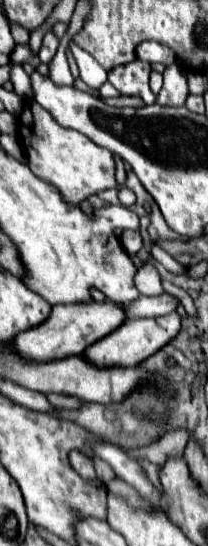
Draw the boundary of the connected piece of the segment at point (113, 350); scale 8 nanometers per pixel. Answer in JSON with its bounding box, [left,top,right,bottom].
[85,313,181,367]

